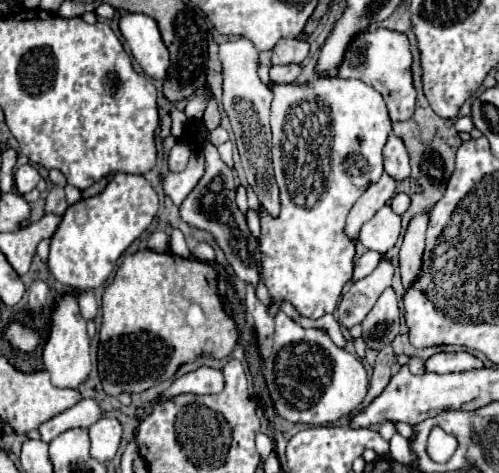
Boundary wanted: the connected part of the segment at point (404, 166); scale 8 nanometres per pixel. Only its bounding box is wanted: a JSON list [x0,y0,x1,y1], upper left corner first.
[384,135,410,181]

